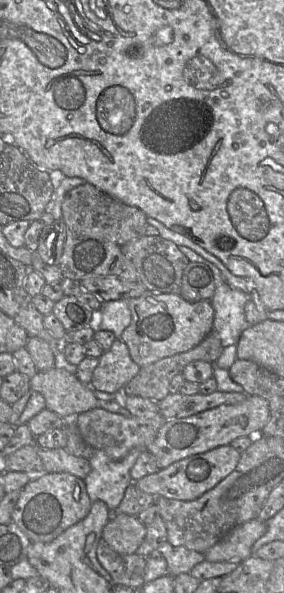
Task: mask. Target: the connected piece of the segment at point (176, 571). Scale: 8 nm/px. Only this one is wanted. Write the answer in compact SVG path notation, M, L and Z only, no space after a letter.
M165 542L155 549L150 558L164 558L168 565L169 575L175 577L182 573L189 573L197 564L205 560L204 554L181 546L173 546Z

